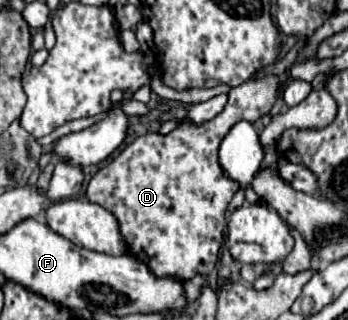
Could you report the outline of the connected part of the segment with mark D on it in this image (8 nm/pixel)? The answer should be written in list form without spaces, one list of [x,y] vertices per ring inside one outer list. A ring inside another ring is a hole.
[[[287,72],[279,76],[265,76],[259,80],[249,80],[233,88],[229,92],[229,102],[223,108],[223,112],[203,124],[181,120],[179,126],[169,134],[149,132],[145,136],[139,136],[133,144],[129,144],[117,158],[113,158],[105,168],[101,168],[91,178],[87,186],[87,194],[85,194],[87,200],[103,208],[109,208],[109,212],[117,218],[117,224],[129,248],[129,254],[137,258],[139,262],[147,264],[149,270],[157,278],[171,276],[177,280],[191,280],[195,274],[207,276],[215,268],[219,246],[223,240],[225,212],[227,212],[229,200],[239,190],[239,184],[227,178],[219,166],[219,160],[217,160],[219,144],[225,138],[225,134],[231,130],[231,126],[237,124],[239,120],[255,122],[259,116],[267,114],[279,94],[277,86],[285,78],[287,78]]]

